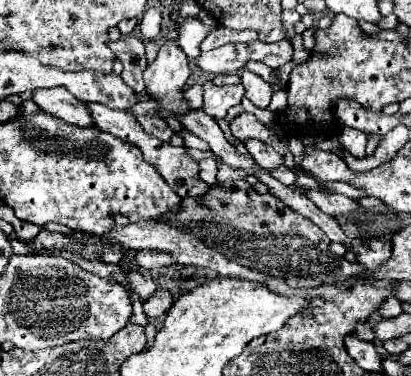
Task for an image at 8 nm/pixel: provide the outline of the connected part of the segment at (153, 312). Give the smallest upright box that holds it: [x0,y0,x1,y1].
[143,290,175,320]

